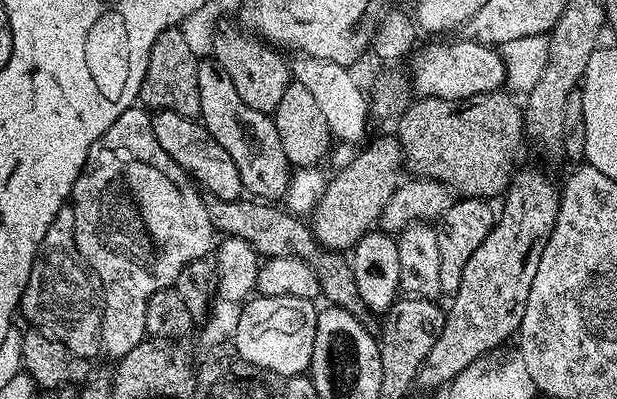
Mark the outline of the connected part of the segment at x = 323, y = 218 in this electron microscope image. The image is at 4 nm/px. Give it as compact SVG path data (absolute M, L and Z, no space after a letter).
M397 137L378 138L371 146L363 145L358 155L327 181L318 207L312 211L312 229L315 240L327 250L353 251L369 230L375 229L378 217L394 201L394 193L400 189L398 169L403 169L402 149Z

